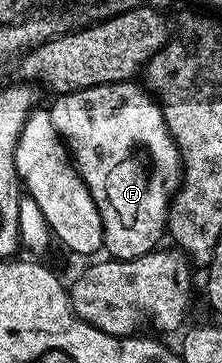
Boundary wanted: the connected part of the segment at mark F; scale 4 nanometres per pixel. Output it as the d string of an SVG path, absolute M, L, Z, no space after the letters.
M130 80L89 87L56 96L55 102L49 105L53 127L63 138L67 152L75 168L79 170L79 177L87 184L93 203L101 205L99 215L105 215L103 227L109 227L103 229L103 239L117 243L108 247L106 252L116 261L137 259L158 246L155 244L165 237L171 198L179 192L183 176L179 148L167 130L158 100L142 84L135 84L134 80Z

